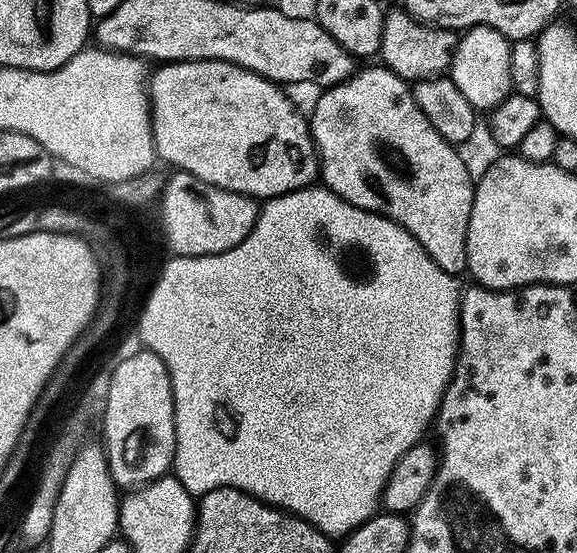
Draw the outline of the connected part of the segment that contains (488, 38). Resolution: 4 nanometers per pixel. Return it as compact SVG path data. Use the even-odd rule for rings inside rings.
M470 27L457 38L456 49L452 53L450 78L454 85L458 85L458 89L462 89L462 97L466 97L466 101L470 101L477 112L491 112L512 91L511 48L512 43L505 35L489 27Z

